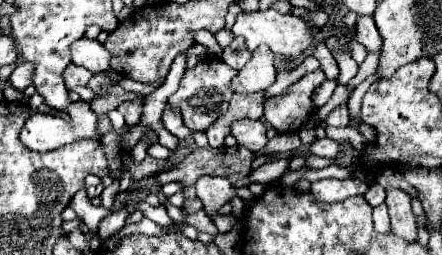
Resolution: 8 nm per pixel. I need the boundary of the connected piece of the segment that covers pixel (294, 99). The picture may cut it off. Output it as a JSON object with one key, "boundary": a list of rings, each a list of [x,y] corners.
{"boundary":[[[323,70],[305,74],[299,82],[289,86],[283,94],[265,102],[265,120],[281,134],[299,132],[313,110],[313,92],[325,80]]]}

